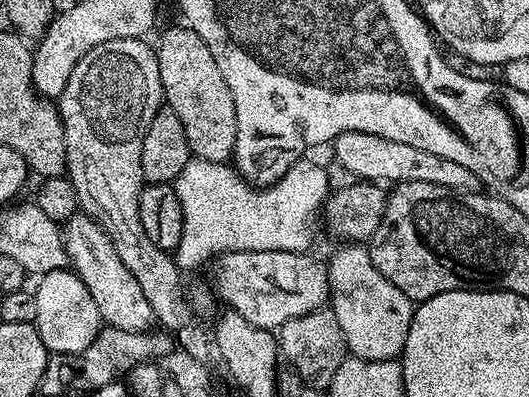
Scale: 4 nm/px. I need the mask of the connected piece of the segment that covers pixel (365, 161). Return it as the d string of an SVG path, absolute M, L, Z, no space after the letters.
M345 132L333 140L333 148L339 166L362 182L381 182L386 186L404 182L432 182L453 192L481 193L484 188L480 177L468 170L468 166L460 166L460 162L451 162L440 154L416 150L416 146L408 146L404 142L392 142L392 138L384 138L380 134Z

